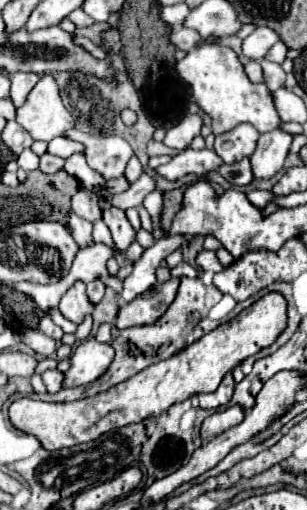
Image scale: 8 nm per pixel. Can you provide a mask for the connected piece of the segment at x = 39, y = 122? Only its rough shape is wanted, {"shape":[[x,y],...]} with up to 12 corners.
{"shape":[[54,76],[38,80],[16,122],[34,140],[64,136],[74,118]]}

